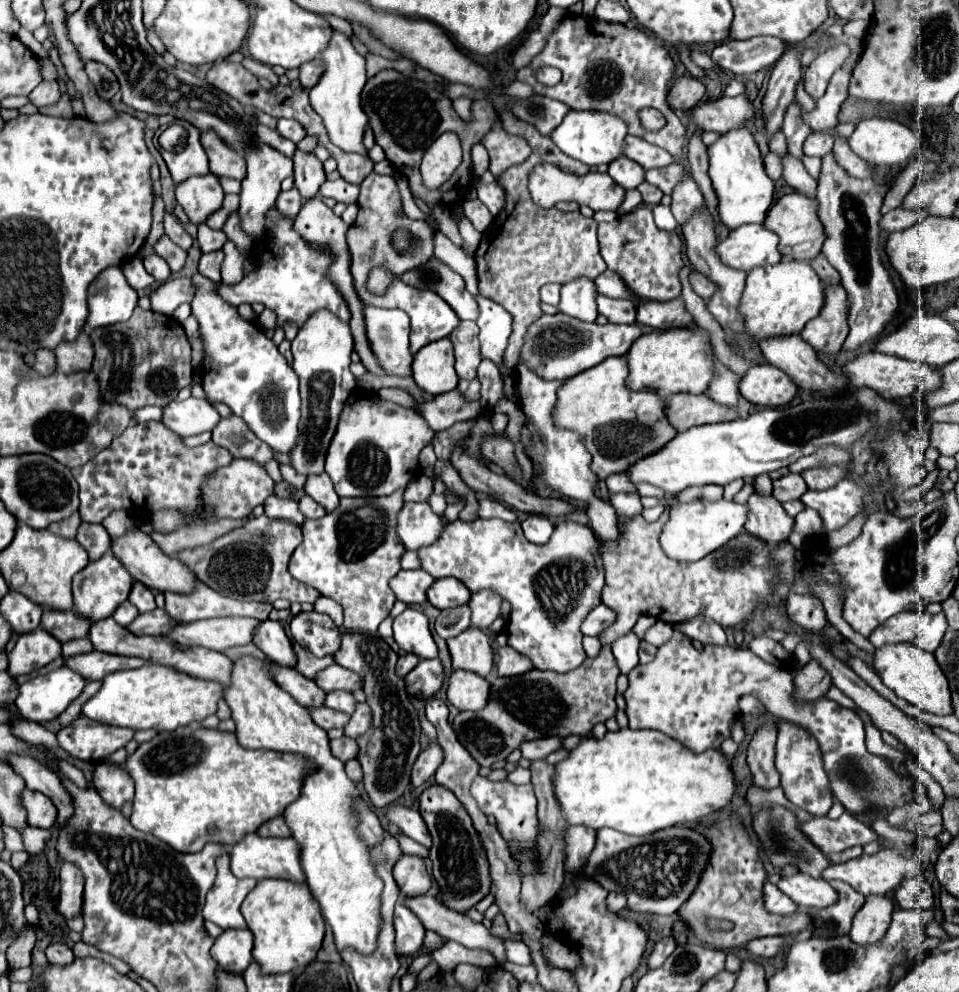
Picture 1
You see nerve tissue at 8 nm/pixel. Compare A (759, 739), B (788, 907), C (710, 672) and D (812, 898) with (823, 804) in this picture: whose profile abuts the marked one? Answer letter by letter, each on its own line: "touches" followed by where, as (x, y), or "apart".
A: touches (774, 757)
B: apart
C: touches (820, 751)
D: apart

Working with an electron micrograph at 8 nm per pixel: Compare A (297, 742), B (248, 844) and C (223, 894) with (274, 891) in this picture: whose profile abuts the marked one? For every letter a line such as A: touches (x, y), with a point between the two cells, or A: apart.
A: touches (318, 904)
B: touches (281, 877)
C: touches (241, 905)

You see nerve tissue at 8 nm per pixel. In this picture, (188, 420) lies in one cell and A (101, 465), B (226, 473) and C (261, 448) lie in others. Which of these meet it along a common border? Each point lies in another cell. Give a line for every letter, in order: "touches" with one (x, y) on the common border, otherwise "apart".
A: touches (172, 430)
B: apart
C: touches (216, 424)

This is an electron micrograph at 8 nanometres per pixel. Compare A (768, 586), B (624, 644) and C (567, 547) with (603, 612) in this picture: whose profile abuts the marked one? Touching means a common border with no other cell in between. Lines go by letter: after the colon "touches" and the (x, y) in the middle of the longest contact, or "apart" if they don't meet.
A: touches (613, 621)
B: apart
C: touches (584, 619)

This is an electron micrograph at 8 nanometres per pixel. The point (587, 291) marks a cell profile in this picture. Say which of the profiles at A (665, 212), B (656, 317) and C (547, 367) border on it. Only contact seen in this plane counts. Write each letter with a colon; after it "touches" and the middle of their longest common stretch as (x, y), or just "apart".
A: apart
B: apart
C: touches (575, 318)

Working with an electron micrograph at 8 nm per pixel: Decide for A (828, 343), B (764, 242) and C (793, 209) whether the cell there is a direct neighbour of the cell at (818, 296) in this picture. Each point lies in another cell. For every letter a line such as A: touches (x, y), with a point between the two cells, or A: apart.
A: touches (820, 310)
B: touches (766, 264)
C: touches (797, 259)

